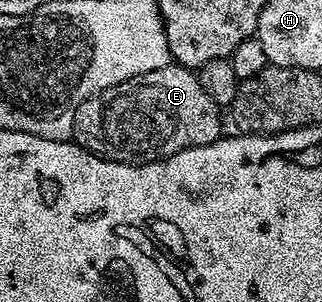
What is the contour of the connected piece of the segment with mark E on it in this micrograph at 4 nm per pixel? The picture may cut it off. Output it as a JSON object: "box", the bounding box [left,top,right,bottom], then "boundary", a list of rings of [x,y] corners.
{"box":[75,63,223,163],"boundary":[[[170,63],[162,67],[162,69],[156,69],[155,71],[147,71],[143,75],[133,78],[131,83],[123,85],[116,85],[115,87],[107,87],[103,92],[96,93],[94,97],[89,98],[88,101],[83,102],[77,109],[77,118],[75,121],[75,129],[78,134],[82,133],[83,144],[90,153],[97,154],[98,157],[108,157],[111,161],[127,161],[130,163],[144,163],[147,161],[164,161],[165,158],[175,155],[179,151],[184,149],[190,149],[191,147],[199,147],[200,145],[206,145],[207,143],[215,143],[223,135],[223,129],[221,129],[221,113],[223,113],[222,106],[214,103],[211,99],[211,95],[207,95],[207,91],[203,91],[203,87],[199,83],[196,72],[192,69],[187,69],[183,65],[176,63]]]}

